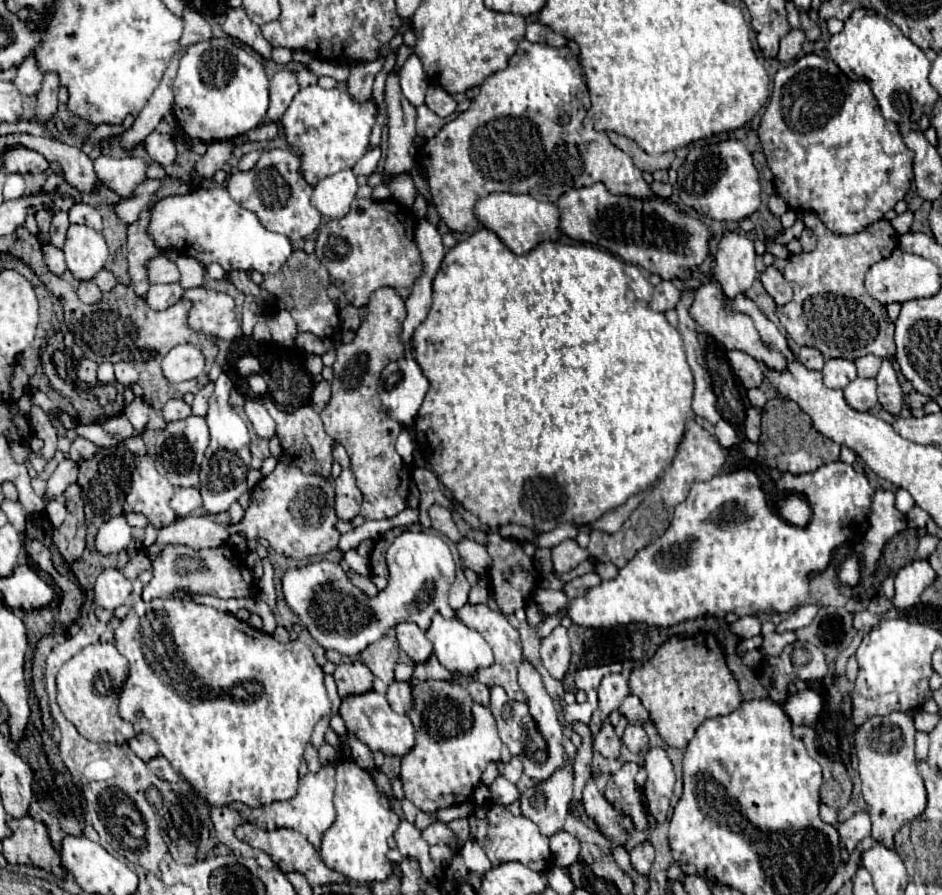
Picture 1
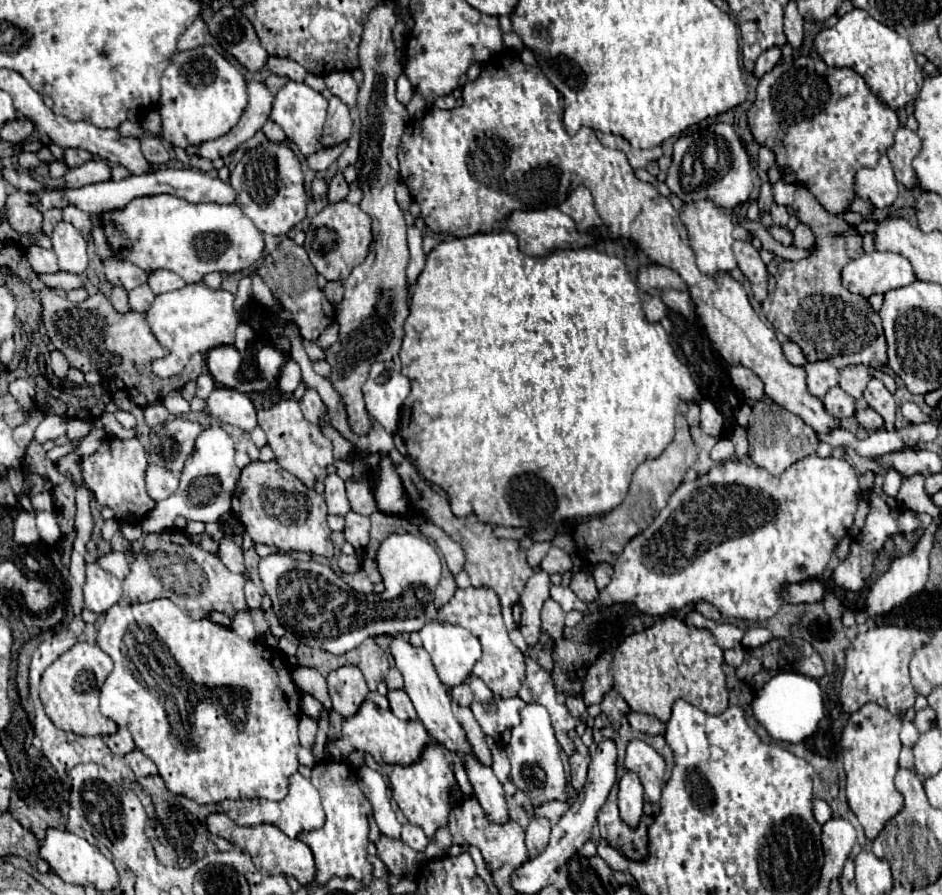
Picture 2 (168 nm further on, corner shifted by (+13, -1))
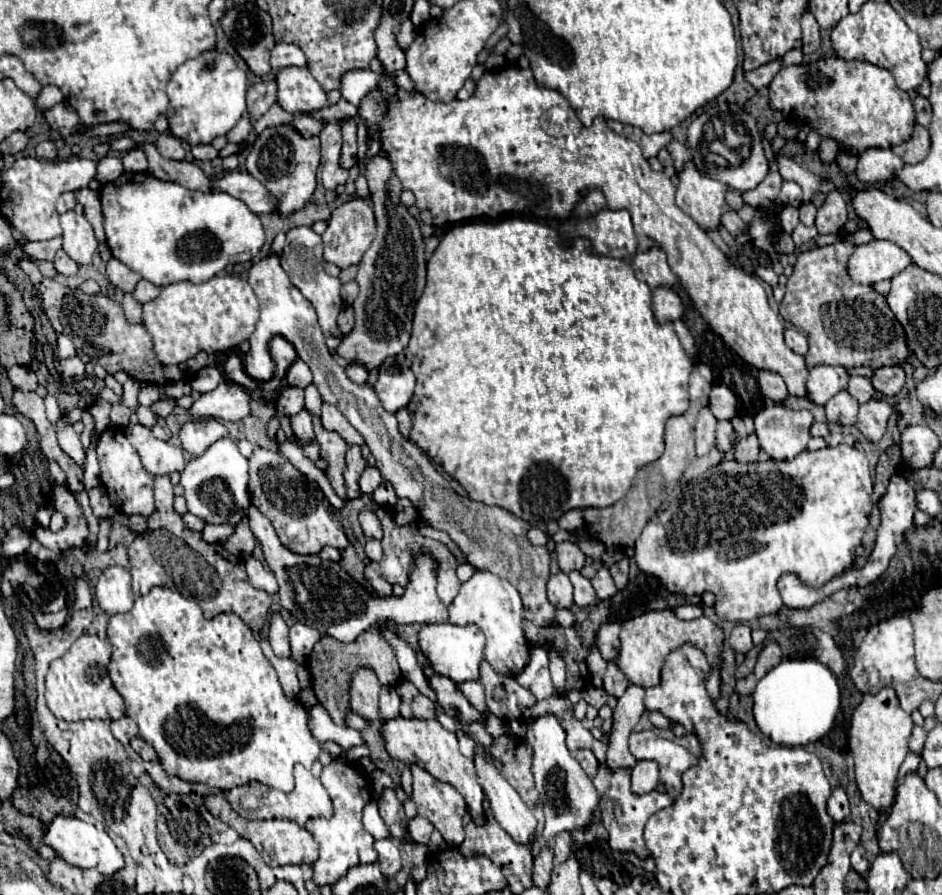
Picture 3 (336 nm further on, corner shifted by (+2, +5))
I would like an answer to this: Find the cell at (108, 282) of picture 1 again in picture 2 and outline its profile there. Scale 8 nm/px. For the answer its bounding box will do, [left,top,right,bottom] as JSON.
[37,271,81,291]

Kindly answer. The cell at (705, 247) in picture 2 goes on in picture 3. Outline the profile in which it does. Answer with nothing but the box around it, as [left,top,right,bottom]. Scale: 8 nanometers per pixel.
[676,161,728,231]

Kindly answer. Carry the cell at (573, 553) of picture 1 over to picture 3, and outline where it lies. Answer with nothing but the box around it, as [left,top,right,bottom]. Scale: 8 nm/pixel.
[556,541,586,573]

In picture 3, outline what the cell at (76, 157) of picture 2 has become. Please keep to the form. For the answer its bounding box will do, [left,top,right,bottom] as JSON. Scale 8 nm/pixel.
[108,135,136,153]

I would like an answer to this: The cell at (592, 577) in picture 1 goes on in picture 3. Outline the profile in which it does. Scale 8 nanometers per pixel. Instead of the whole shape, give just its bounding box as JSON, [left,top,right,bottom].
[592,567,616,599]

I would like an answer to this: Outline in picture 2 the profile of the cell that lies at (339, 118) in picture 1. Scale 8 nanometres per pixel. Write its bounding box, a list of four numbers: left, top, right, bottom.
[271,81,327,155]

